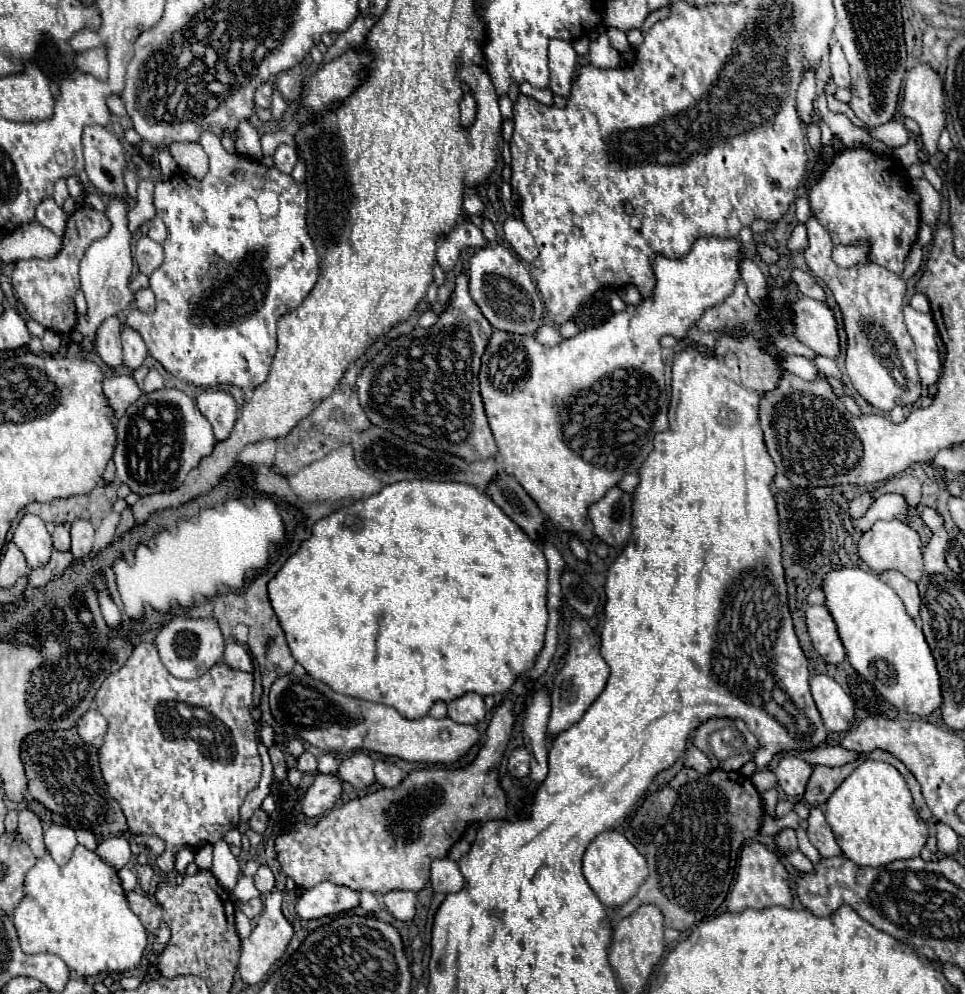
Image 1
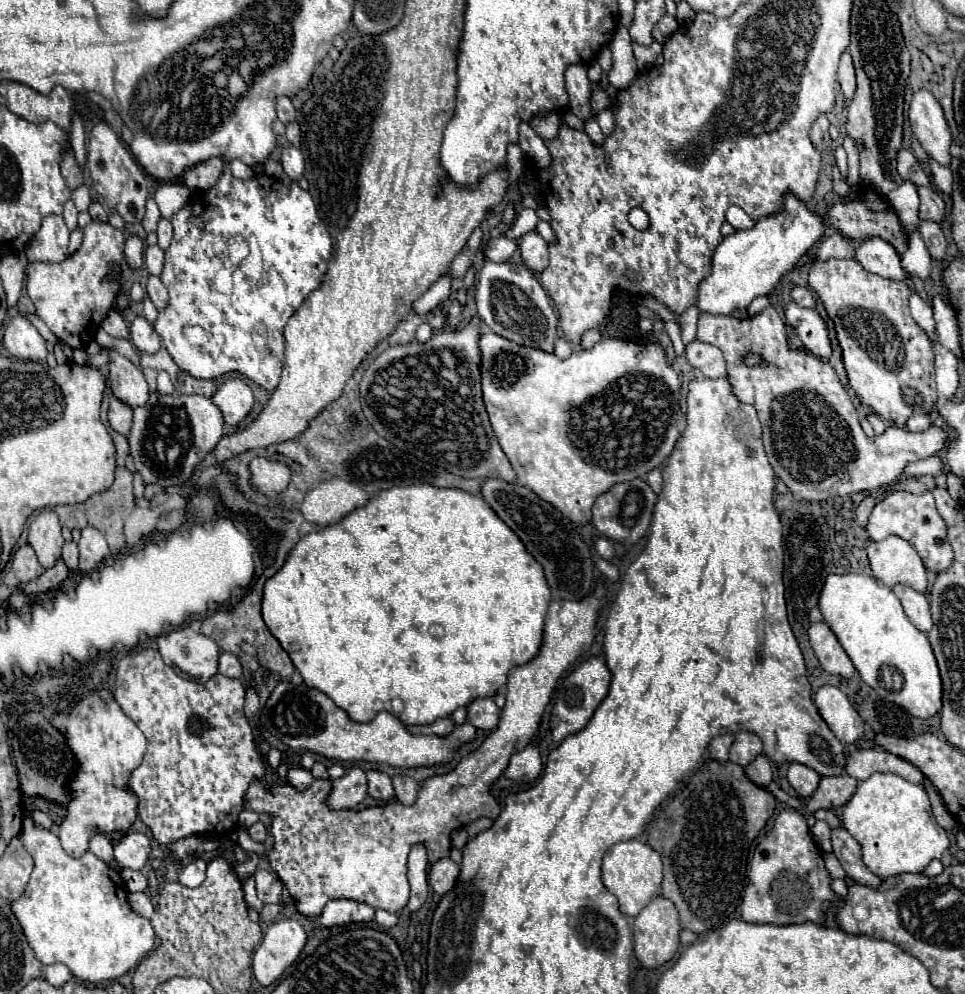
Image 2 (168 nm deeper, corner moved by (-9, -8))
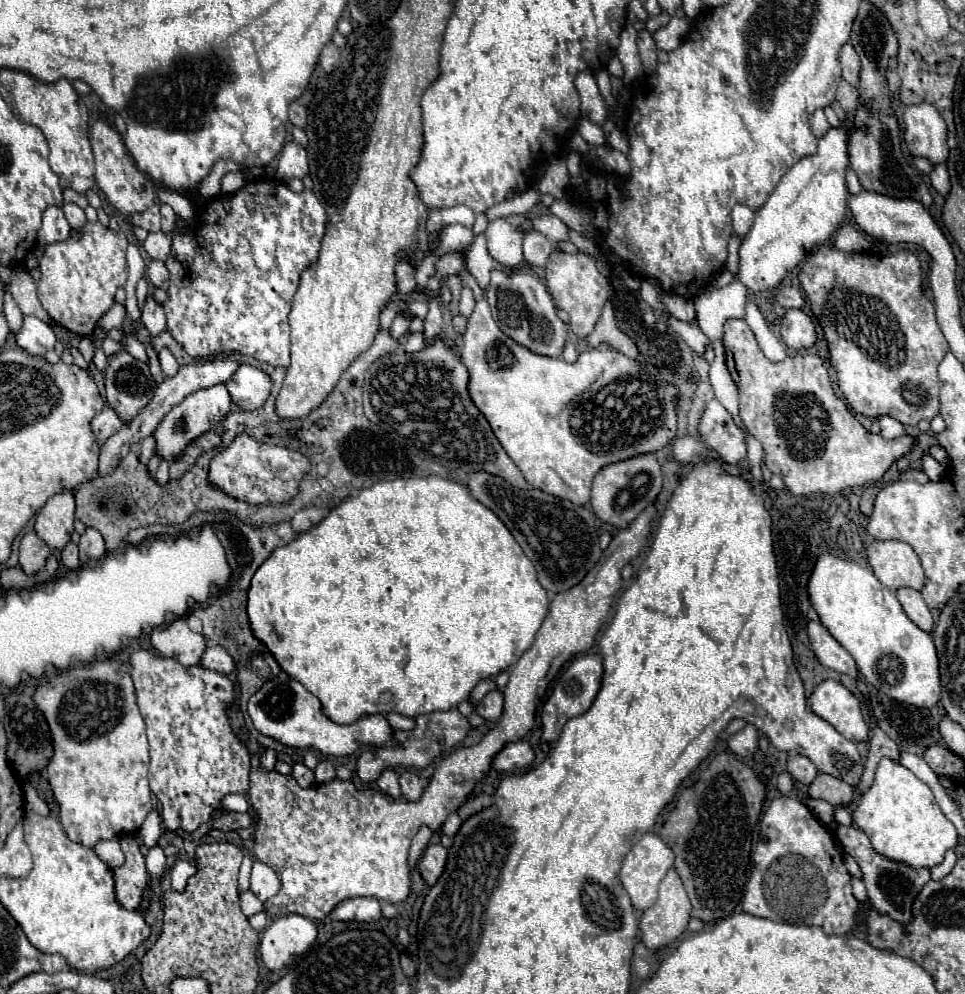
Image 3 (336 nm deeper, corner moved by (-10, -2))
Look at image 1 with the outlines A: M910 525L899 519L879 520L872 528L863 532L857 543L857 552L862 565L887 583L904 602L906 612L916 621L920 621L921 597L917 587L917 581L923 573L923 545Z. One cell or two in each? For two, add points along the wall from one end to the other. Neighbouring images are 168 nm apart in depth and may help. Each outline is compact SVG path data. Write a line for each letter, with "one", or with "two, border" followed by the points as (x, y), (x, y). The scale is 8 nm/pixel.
A: two, border (878, 573), (888, 569), (899, 570), (906, 577), (916, 582)

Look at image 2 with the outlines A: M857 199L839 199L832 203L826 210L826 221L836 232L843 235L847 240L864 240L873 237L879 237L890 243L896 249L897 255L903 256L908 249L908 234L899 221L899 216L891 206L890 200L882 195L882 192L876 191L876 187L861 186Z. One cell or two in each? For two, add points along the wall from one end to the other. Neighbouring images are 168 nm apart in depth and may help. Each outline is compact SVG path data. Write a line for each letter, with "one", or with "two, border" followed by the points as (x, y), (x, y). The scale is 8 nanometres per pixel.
A: one

